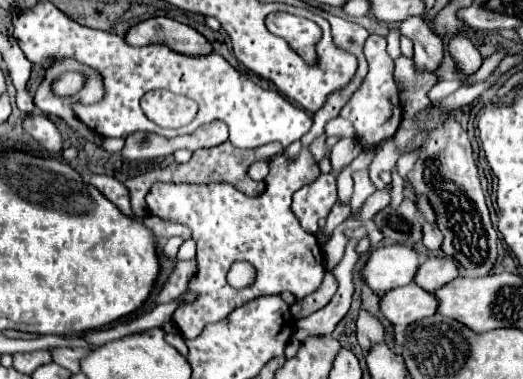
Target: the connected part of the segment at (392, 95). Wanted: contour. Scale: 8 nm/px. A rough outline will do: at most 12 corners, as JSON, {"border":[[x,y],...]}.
{"border":[[386,38],[364,42],[368,74],[340,110],[362,148],[402,122],[400,86]]}

